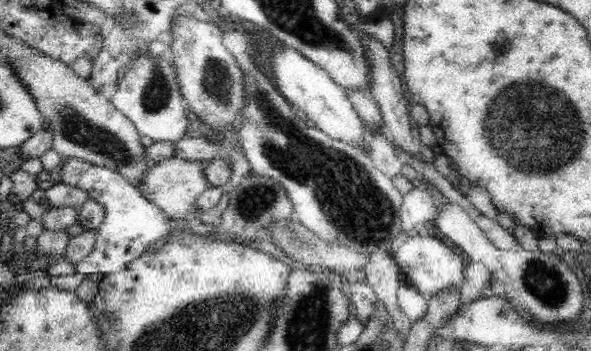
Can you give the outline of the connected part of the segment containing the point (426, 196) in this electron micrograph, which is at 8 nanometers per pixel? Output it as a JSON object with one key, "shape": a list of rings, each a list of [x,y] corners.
{"shape":[[[422,186],[413,189],[403,197],[401,204],[400,220],[402,220],[402,232],[410,234],[416,228],[420,230],[426,222],[433,221],[438,212],[438,202],[444,198],[442,193],[432,197]]]}

